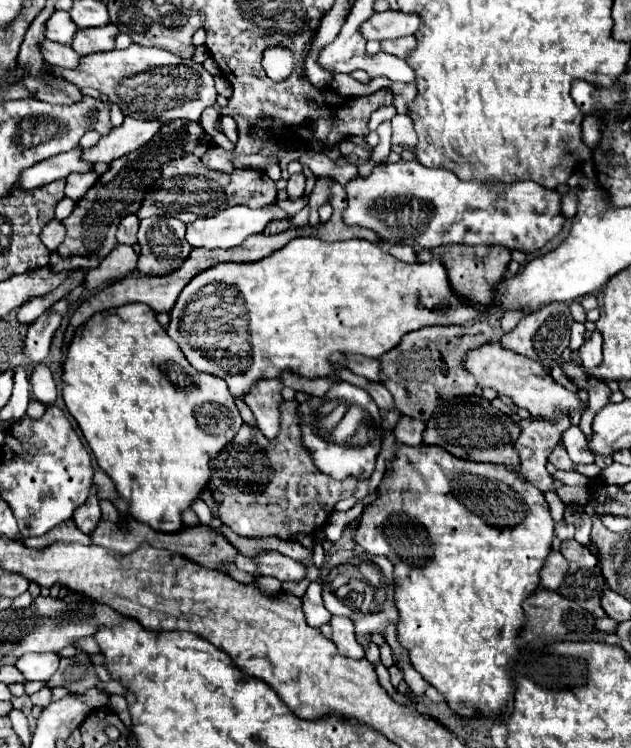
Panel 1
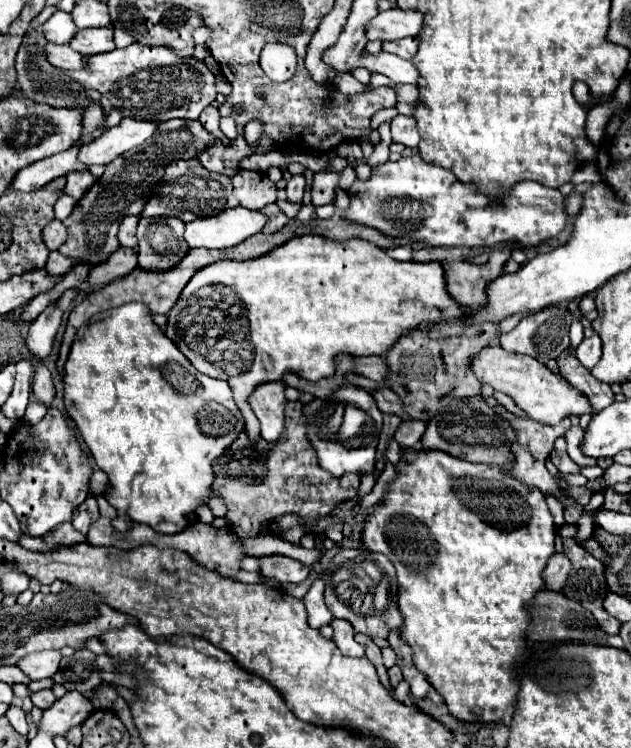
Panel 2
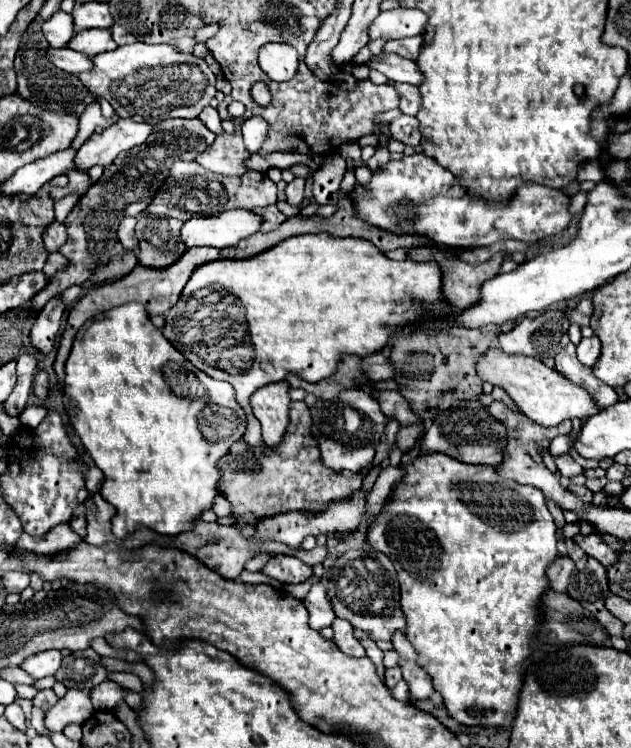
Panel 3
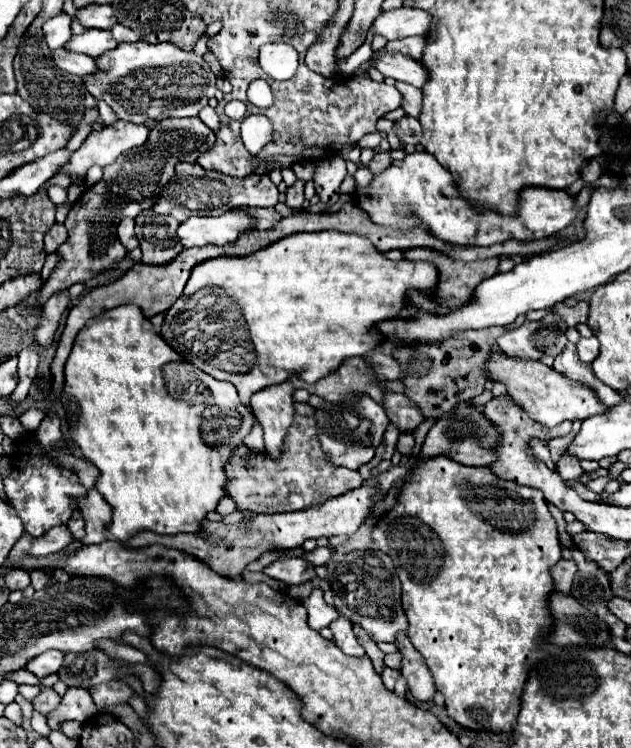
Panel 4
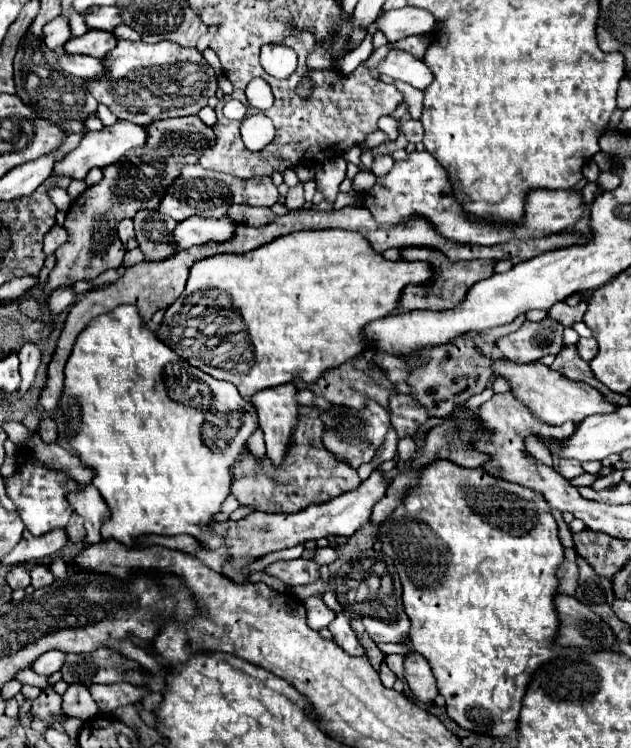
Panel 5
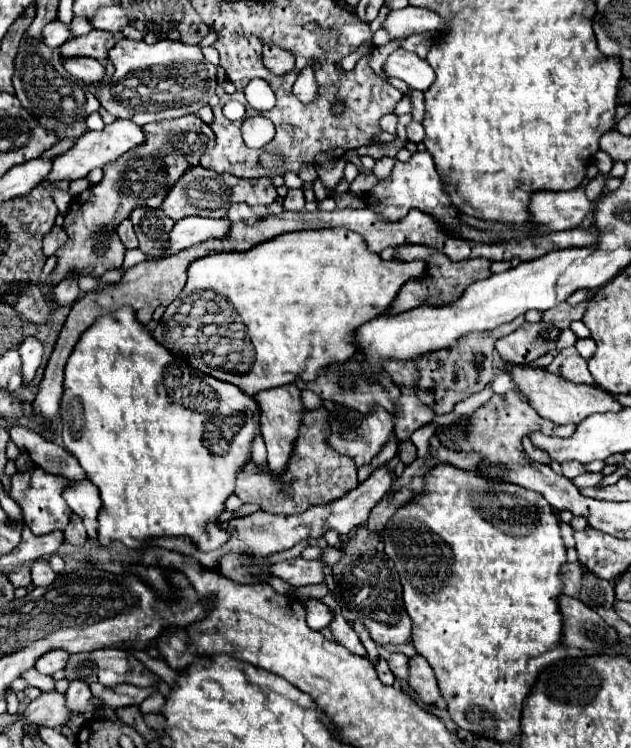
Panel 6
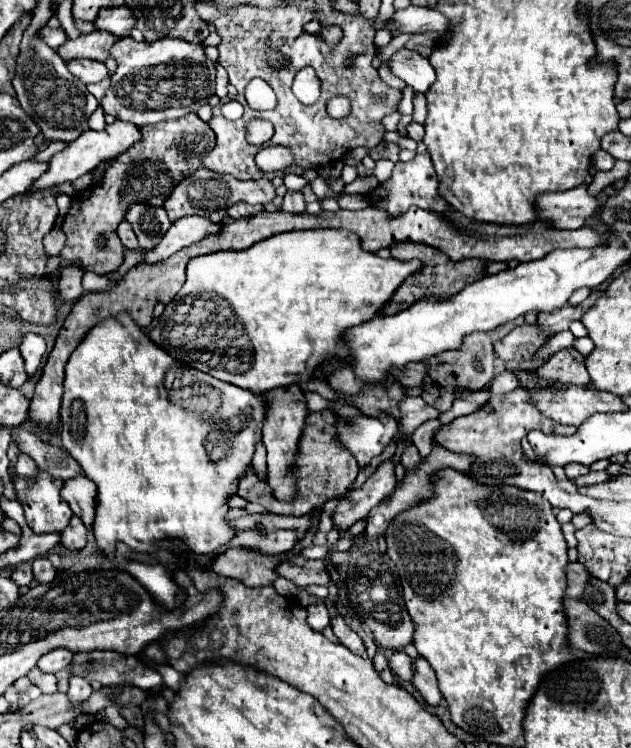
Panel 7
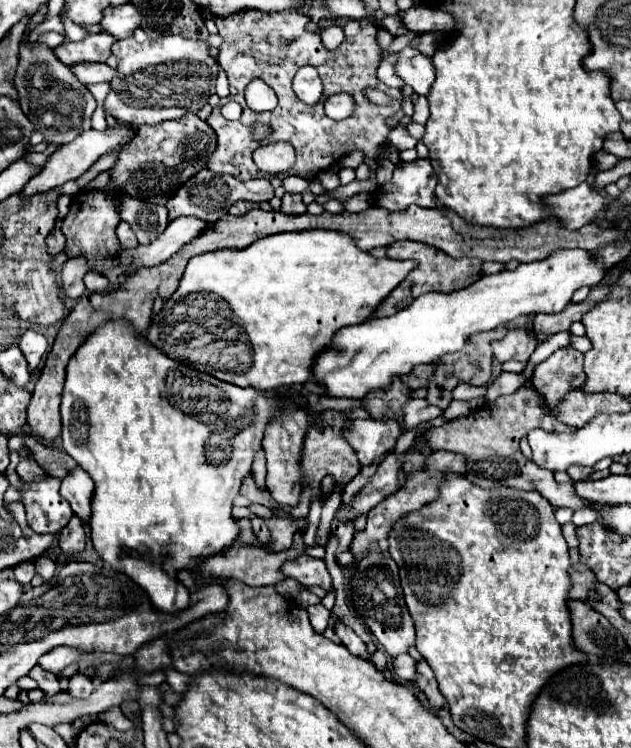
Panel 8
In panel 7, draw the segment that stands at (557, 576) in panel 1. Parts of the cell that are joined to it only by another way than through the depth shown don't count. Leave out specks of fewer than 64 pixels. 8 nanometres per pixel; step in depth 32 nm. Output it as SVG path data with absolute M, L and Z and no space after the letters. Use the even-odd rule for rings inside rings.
M582 562L568 564L566 572L568 572L566 596L568 596L568 598L582 598L582 596L584 596L584 588L586 588L586 584L590 582L590 572L586 570L586 566L584 566Z

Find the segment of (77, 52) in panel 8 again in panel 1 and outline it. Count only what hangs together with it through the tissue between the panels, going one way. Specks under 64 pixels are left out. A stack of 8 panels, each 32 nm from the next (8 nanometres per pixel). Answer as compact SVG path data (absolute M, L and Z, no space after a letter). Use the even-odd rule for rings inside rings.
M106 24L104 28L84 28L76 32L72 40L72 48L80 52L80 56L108 52L108 50L114 50L116 34L118 34L118 28L114 24Z

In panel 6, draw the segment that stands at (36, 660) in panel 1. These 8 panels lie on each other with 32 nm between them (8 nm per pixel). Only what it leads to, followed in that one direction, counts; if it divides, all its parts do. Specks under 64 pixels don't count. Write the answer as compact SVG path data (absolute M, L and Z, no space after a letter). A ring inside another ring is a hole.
M52 650L44 656L40 656L40 660L36 662L36 668L42 674L54 674L54 672L66 668L68 658L70 658L70 654L66 650Z

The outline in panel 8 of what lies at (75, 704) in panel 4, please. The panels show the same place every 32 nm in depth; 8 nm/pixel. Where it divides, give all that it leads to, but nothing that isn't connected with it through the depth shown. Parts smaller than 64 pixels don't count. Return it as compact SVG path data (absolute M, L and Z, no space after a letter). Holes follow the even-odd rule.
M74 674L70 678L70 688L68 688L68 694L74 696L74 698L88 698L92 692L92 680L84 674Z

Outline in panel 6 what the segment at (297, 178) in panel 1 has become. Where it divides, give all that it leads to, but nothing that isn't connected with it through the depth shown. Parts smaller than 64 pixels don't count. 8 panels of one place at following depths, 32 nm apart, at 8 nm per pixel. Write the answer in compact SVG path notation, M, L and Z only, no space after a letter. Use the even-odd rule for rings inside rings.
M288 190L282 206L284 206L284 210L292 210L292 212L304 210L304 194L302 194L302 190Z

